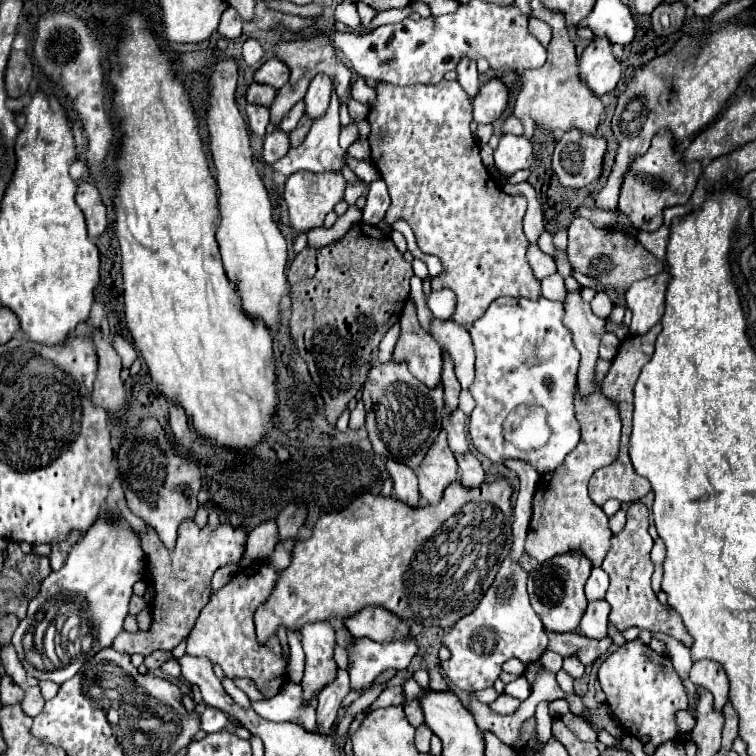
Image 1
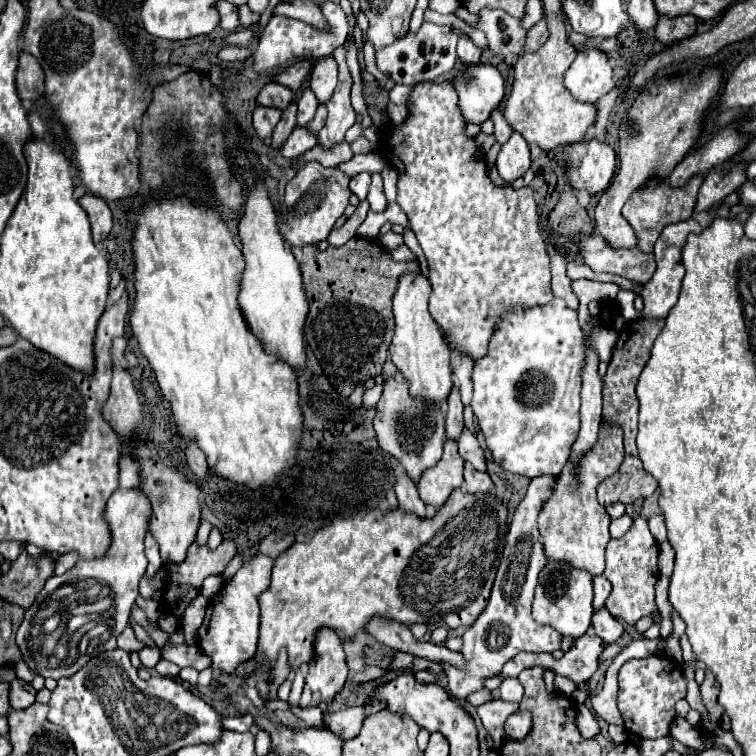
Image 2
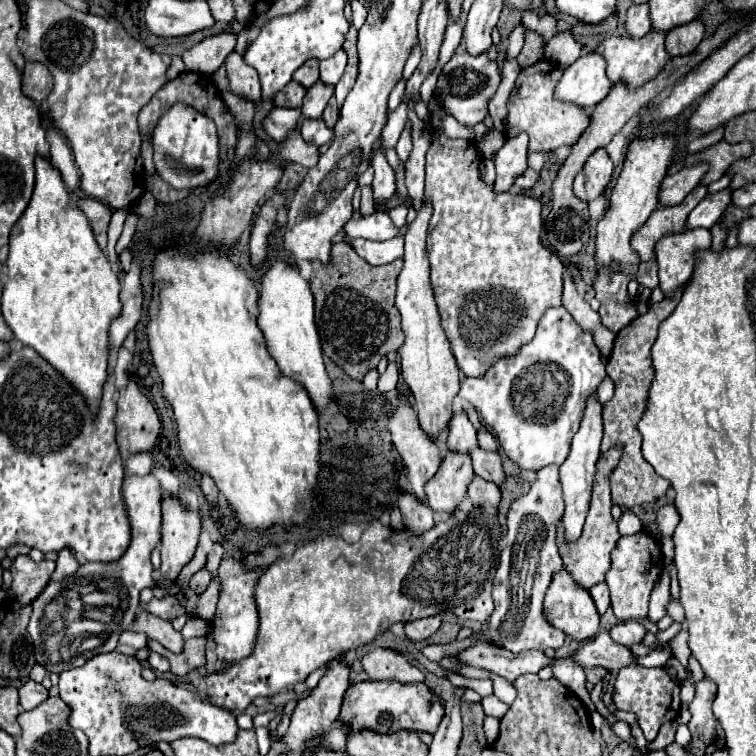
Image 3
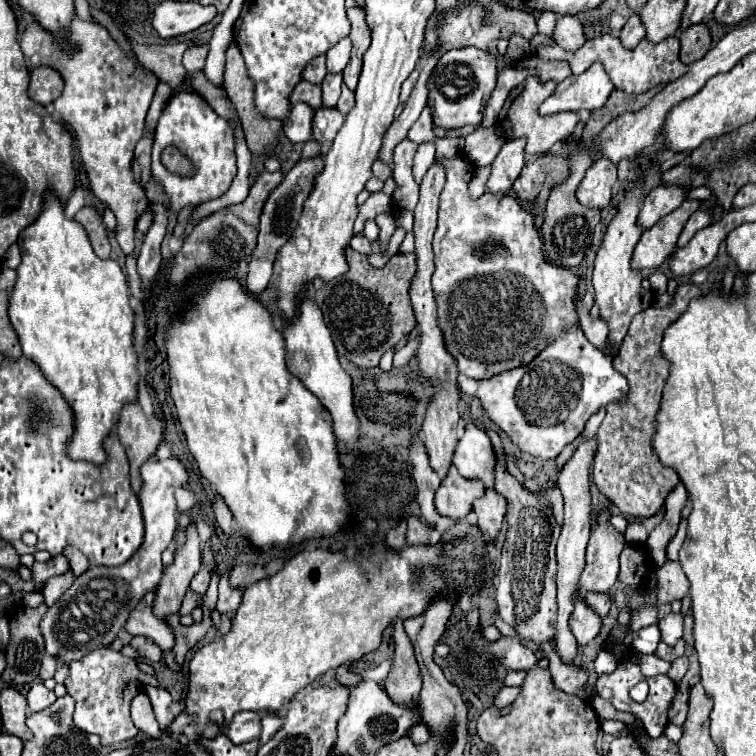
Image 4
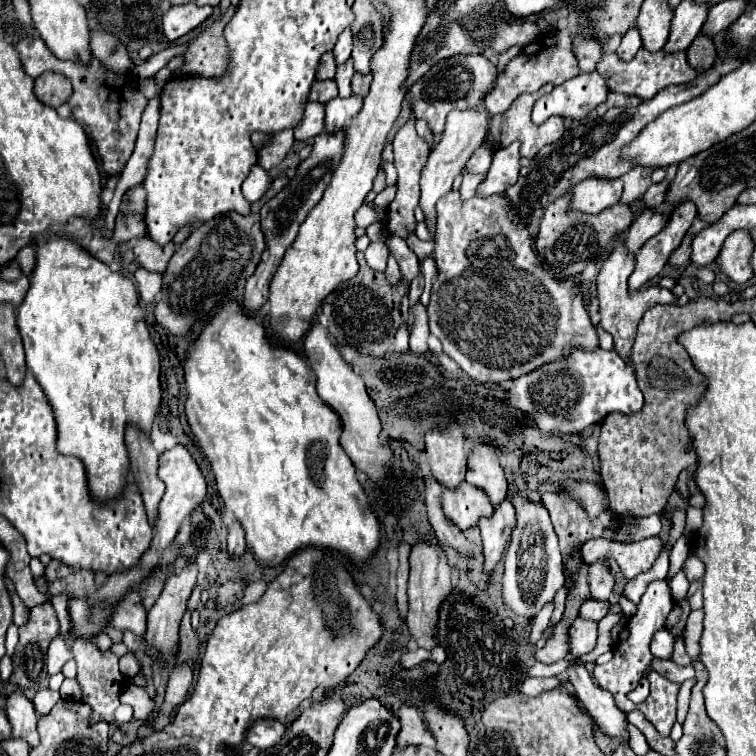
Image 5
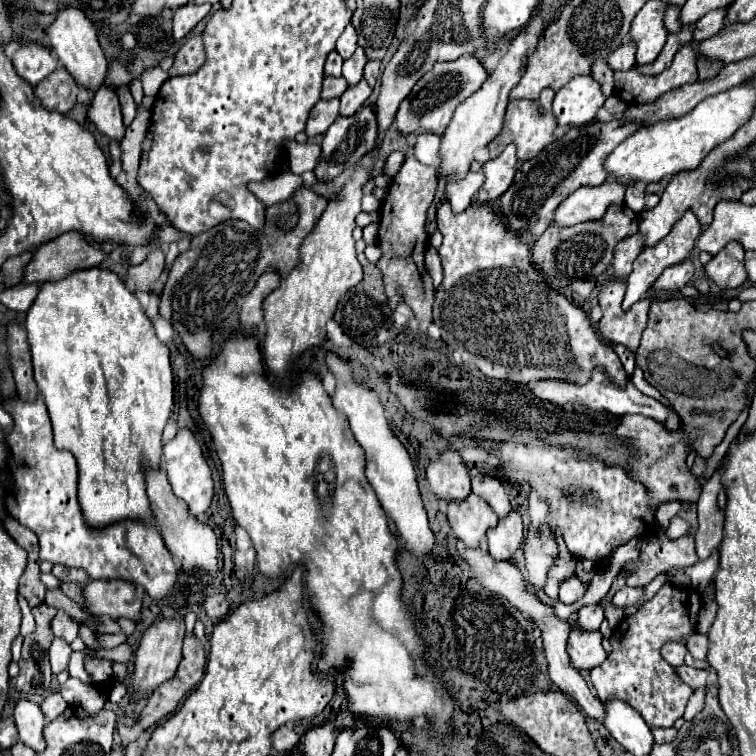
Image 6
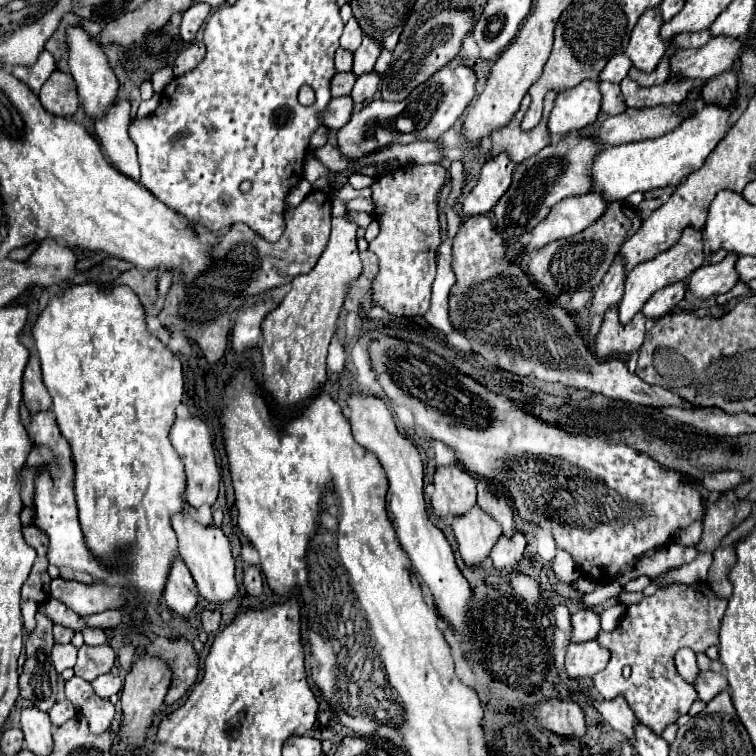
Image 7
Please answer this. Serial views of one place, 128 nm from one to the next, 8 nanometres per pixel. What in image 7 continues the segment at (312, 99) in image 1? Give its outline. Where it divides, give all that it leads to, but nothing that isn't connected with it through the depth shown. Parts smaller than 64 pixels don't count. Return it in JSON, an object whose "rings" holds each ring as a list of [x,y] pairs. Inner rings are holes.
{"rings":[[[350,18],[350,20],[346,22],[346,26],[344,26],[344,32],[342,32],[342,38],[340,38],[340,46],[342,46],[344,50],[354,52],[354,50],[360,46],[362,36],[364,36],[364,34],[362,34],[358,22],[356,22],[354,18]]]}

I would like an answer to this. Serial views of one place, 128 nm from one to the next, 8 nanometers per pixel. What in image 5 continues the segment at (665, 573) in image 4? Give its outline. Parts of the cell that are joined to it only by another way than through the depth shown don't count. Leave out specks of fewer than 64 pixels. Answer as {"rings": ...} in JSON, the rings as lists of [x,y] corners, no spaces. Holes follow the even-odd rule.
{"rings":[[[690,556],[686,562],[684,562],[684,574],[688,578],[688,582],[698,582],[704,574],[704,566],[702,562],[696,558],[696,556]]]}

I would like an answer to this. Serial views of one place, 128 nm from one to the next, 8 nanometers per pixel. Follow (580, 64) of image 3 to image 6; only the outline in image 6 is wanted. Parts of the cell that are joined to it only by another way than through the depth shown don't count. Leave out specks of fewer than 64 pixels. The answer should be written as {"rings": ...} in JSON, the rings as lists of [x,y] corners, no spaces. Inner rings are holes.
{"rings":[[[574,76],[556,92],[552,100],[552,114],[560,126],[584,126],[594,120],[604,100],[602,88],[592,76]]]}

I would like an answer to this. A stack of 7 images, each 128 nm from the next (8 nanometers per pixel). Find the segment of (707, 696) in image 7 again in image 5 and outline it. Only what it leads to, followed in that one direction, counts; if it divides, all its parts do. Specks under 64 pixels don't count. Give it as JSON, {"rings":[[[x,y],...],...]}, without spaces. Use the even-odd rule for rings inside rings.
{"rings":[[[654,658],[652,664],[650,664],[650,668],[654,672],[660,672],[664,678],[668,678],[668,680],[672,680],[676,684],[682,684],[684,680],[694,678],[694,668],[692,666],[678,666],[672,660],[656,660]]]}

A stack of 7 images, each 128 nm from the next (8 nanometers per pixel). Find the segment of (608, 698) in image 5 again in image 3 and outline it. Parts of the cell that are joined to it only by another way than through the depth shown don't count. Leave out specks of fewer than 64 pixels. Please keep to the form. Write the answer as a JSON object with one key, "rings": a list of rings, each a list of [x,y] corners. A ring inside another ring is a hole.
{"rings":[[[592,394],[586,400],[586,410],[582,416],[580,430],[572,438],[572,450],[564,464],[560,466],[560,482],[564,488],[564,528],[566,528],[566,538],[576,540],[582,534],[584,518],[588,514],[588,504],[590,504],[590,490],[596,474],[596,462],[600,458],[600,440],[602,440],[602,404],[598,402],[598,396]]]}

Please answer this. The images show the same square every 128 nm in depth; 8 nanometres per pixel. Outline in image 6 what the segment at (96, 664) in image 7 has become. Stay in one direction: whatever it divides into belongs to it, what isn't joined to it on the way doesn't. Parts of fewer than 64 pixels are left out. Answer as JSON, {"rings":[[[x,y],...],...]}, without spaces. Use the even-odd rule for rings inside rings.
{"rings":[[[124,642],[124,644],[120,644],[118,648],[110,648],[110,650],[98,650],[98,652],[90,652],[92,656],[96,656],[96,658],[106,658],[106,660],[112,660],[112,662],[128,662],[130,660],[130,656],[132,656],[132,650],[130,650],[130,646]],[[72,652],[68,672],[70,672],[70,676],[74,676],[74,678],[78,678],[82,682],[90,682],[90,676],[84,670],[84,654],[82,652]]]}

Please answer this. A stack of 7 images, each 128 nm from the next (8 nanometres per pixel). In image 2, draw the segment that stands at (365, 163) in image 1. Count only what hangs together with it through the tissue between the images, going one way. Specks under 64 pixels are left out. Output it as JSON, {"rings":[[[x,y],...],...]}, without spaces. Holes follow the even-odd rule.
{"rings":[[[342,142],[340,146],[336,146],[336,148],[332,148],[332,150],[324,150],[324,148],[312,148],[312,150],[308,150],[308,152],[304,152],[302,156],[300,156],[300,162],[302,164],[308,164],[308,162],[312,162],[312,160],[318,160],[320,164],[324,164],[324,166],[336,166],[336,164],[340,164],[340,162],[346,162],[346,160],[350,160],[354,156],[354,152],[350,150],[350,146],[346,144],[346,142]]]}

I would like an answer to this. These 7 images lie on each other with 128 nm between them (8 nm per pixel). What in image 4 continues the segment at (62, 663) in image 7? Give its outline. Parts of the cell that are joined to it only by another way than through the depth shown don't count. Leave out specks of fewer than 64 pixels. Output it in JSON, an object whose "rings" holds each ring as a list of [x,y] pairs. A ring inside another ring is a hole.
{"rings":[[[44,656],[42,666],[40,666],[40,680],[52,678],[54,672],[56,672],[56,664],[58,664],[58,660],[54,656]]]}

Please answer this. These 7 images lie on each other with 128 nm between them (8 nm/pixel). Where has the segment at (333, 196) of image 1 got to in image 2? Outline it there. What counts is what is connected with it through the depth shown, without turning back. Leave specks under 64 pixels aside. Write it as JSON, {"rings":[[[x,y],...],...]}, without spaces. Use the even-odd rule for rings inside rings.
{"rings":[[[310,162],[308,166],[302,166],[296,176],[286,184],[290,230],[284,238],[288,238],[294,248],[302,248],[304,244],[316,244],[328,238],[330,230],[334,228],[334,222],[344,214],[344,208],[348,206],[348,180],[350,178],[338,168],[324,168],[318,162]]]}

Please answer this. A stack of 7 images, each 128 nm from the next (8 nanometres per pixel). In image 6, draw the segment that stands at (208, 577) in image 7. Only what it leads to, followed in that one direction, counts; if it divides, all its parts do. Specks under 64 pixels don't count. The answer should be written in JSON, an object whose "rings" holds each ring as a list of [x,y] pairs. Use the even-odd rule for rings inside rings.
{"rings":[[[144,464],[144,476],[146,476],[146,492],[148,492],[148,500],[152,504],[156,524],[160,528],[160,534],[164,538],[166,548],[172,552],[176,562],[188,574],[192,574],[198,568],[202,568],[210,574],[216,574],[218,572],[218,554],[220,554],[220,550],[218,550],[218,536],[214,534],[214,530],[208,524],[202,524],[194,516],[188,514],[186,504],[172,494],[172,488],[168,484],[168,478],[166,478],[164,470],[148,468]]]}

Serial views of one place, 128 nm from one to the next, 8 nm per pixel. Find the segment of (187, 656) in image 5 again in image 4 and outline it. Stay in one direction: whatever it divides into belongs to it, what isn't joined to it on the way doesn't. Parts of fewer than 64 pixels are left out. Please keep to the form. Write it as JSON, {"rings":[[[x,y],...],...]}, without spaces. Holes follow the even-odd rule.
{"rings":[[[188,590],[186,594],[184,594],[184,600],[182,600],[182,606],[180,606],[180,614],[182,616],[186,616],[186,614],[191,614],[191,612],[200,606],[204,606],[204,602],[202,602],[202,598],[204,596],[200,596],[200,594],[196,594],[196,592],[192,592],[192,590]]]}

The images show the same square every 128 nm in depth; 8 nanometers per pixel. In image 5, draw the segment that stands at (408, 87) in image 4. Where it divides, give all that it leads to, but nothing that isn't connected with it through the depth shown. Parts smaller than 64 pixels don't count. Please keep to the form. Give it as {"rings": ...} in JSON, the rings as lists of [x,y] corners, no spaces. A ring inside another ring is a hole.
{"rings":[[[413,110],[408,116],[408,122],[396,132],[394,140],[392,140],[392,148],[394,148],[394,166],[398,170],[398,192],[396,192],[396,198],[390,202],[388,210],[386,210],[386,216],[388,216],[388,222],[386,222],[386,230],[390,234],[396,234],[400,238],[406,238],[408,232],[414,232],[416,230],[416,220],[414,220],[414,208],[418,206],[418,200],[420,200],[420,186],[418,186],[418,180],[420,180],[420,172],[428,160],[428,154],[430,154],[430,146],[416,134],[414,130],[415,115]]]}

